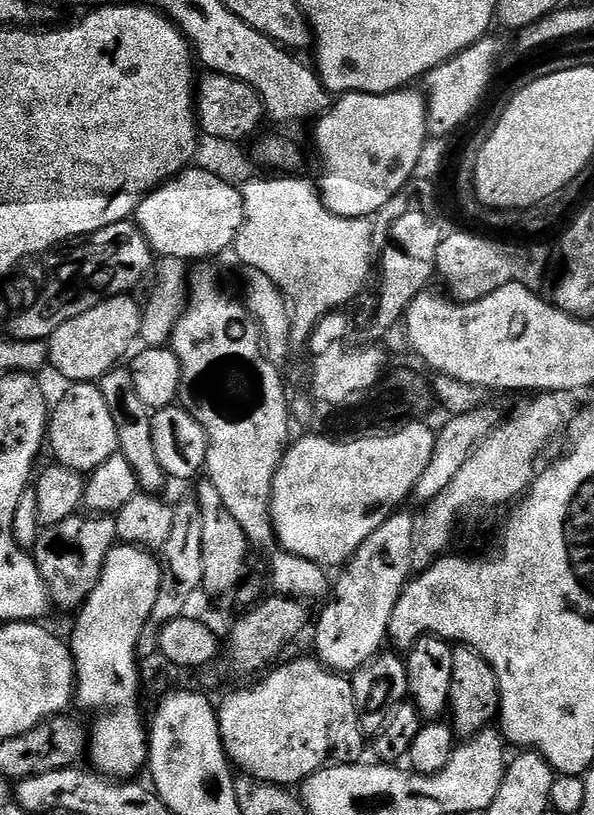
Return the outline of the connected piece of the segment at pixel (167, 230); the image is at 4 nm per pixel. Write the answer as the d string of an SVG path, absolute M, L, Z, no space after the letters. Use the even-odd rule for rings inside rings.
M195 166L185 168L179 176L165 180L159 188L149 192L134 213L135 224L140 227L140 232L157 257L169 256L185 262L204 262L212 258L208 256L216 256L227 248L229 251L236 243L236 235L243 221L243 191L237 185L227 184L207 170Z

